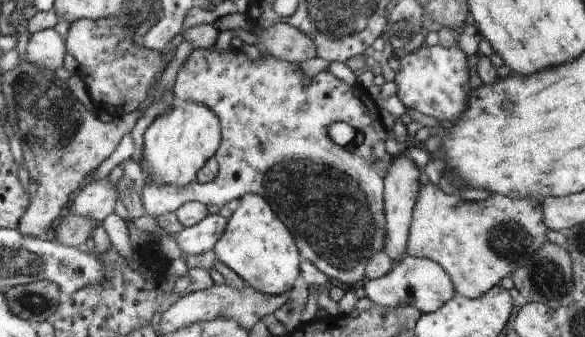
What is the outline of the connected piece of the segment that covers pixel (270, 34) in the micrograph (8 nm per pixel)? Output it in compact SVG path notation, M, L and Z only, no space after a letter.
M275 23L258 37L276 59L301 64L308 58L318 56L317 44L305 30L287 23Z

